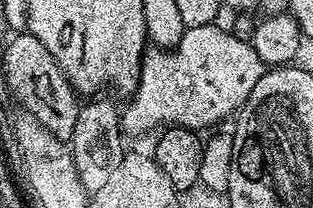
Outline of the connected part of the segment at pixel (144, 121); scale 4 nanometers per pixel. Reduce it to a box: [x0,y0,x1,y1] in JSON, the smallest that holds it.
[120,23,267,137]

